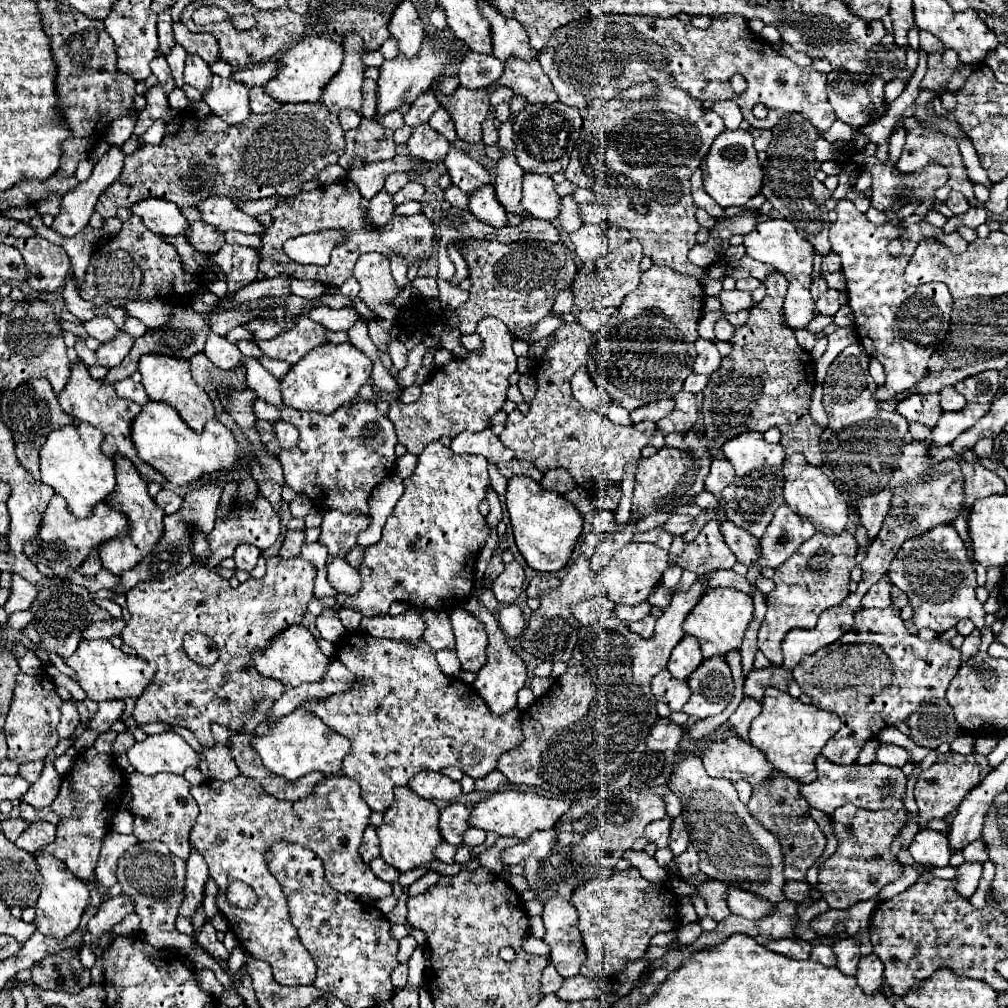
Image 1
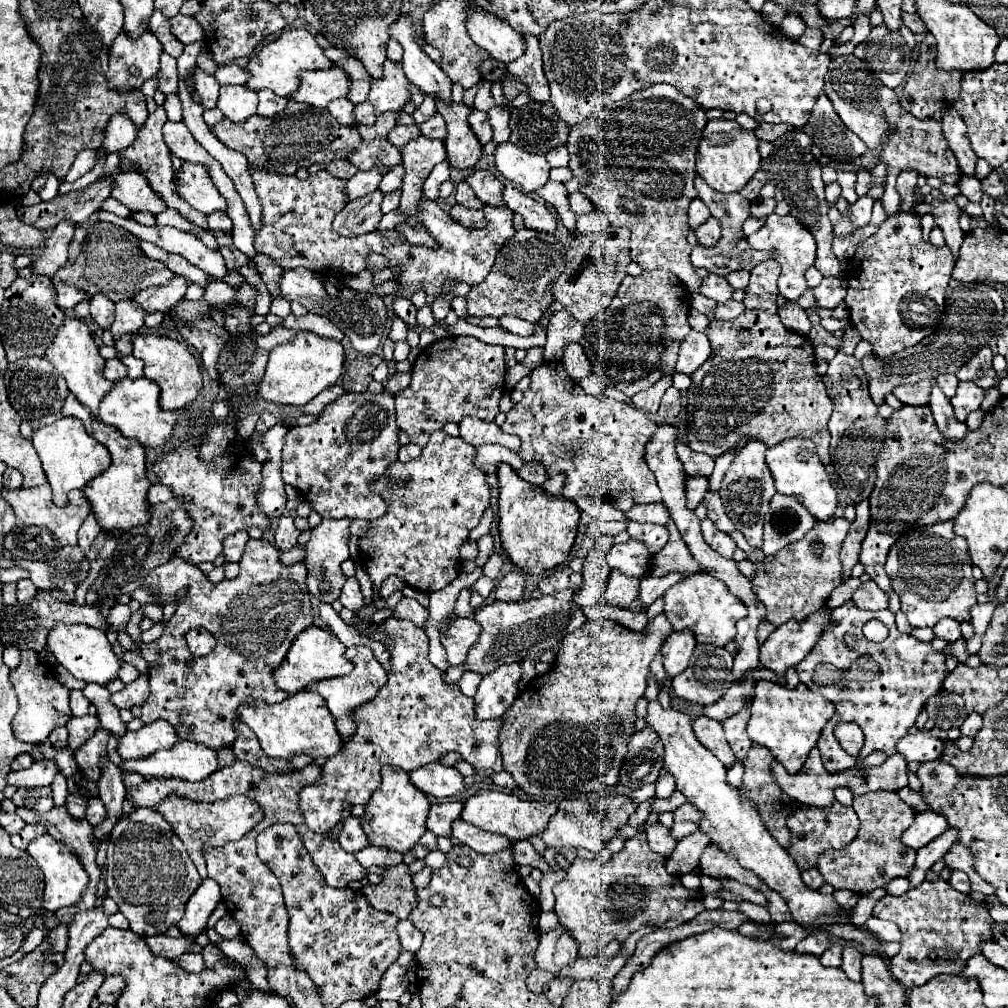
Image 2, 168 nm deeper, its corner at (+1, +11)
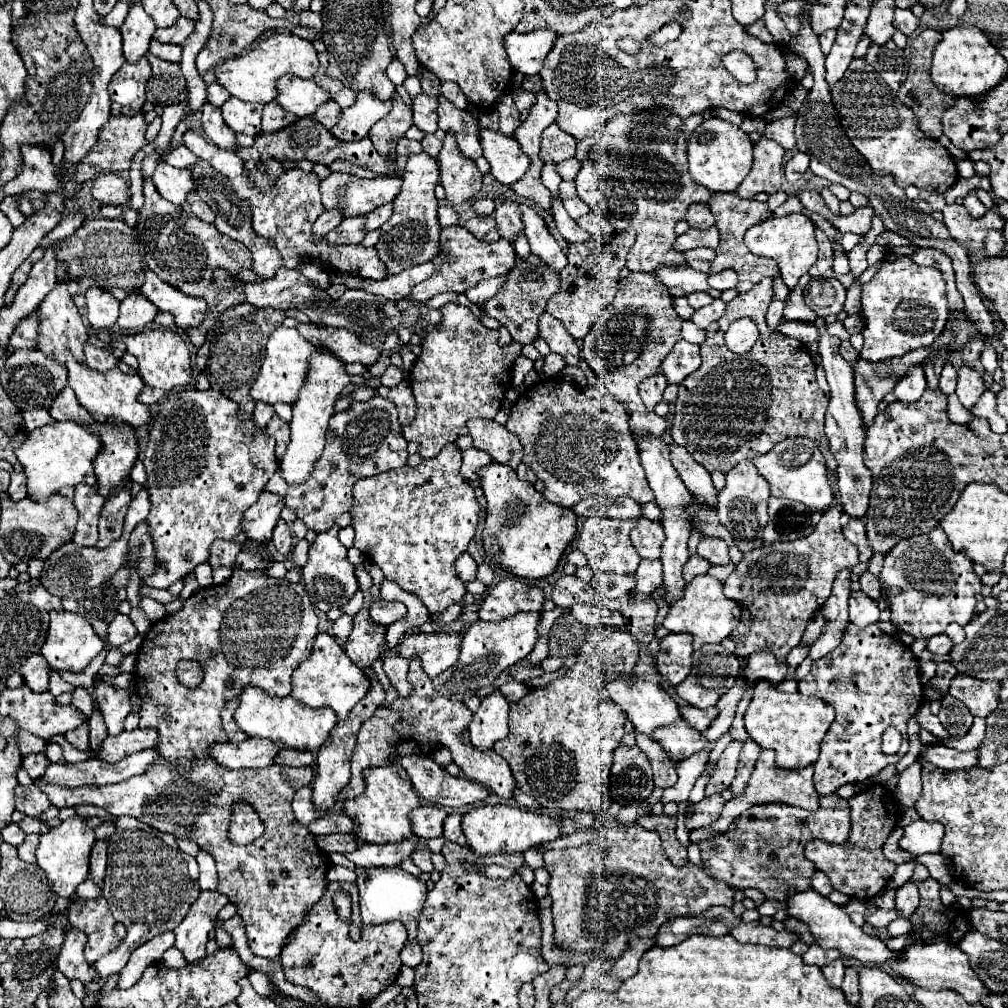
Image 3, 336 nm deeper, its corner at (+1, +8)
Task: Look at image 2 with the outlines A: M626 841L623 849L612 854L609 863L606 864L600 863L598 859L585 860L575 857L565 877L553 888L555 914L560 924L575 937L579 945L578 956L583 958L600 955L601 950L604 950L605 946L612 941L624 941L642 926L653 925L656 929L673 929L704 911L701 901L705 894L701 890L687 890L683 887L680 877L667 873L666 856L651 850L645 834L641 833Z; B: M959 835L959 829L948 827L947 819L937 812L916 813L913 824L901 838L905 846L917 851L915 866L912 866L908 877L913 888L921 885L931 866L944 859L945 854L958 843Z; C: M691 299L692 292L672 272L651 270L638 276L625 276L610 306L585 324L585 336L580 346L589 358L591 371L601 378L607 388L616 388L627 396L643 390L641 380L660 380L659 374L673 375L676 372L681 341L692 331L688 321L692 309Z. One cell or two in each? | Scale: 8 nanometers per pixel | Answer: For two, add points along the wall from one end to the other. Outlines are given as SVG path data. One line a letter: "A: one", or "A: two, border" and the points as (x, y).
A: one
B: two, border (947, 826), (941, 834), (917, 851)
C: one

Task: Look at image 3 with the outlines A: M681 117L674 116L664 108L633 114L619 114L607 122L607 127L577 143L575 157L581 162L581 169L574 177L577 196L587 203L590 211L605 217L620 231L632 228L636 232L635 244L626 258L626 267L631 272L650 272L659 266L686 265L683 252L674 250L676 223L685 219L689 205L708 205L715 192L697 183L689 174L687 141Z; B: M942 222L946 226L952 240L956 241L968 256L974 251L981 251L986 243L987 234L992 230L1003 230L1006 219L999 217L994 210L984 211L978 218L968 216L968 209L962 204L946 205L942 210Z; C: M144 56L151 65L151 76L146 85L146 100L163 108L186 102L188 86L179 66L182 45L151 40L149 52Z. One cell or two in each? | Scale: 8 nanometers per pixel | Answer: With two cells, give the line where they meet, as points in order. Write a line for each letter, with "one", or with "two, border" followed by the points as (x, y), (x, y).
A: one
B: one
C: two, border (149, 52), (165, 60), (178, 63)

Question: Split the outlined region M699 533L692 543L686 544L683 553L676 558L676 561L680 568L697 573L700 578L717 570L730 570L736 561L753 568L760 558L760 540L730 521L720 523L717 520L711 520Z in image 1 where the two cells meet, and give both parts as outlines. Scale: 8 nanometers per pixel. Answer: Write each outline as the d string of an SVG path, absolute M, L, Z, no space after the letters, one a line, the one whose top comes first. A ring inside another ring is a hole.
M709 521L699 533L676 558L678 566L697 573L700 578L717 570L732 569L737 558L720 533L720 522Z
M730 521L720 523L720 533L724 536L724 541L736 555L737 561L745 566L753 568L760 558L760 540L749 535L745 529L734 525Z

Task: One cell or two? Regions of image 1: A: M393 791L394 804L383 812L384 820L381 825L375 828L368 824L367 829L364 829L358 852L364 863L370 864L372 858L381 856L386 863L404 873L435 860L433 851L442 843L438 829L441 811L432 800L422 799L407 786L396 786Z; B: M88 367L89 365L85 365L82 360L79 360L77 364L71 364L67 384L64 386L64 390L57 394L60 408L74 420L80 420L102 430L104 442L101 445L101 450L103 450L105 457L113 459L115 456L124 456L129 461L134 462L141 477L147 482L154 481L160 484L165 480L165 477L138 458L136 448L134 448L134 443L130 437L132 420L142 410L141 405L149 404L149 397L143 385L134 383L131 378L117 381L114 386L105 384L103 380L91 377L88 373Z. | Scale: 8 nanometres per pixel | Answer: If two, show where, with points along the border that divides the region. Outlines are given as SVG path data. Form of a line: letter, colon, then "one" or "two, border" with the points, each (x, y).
A: two, border (375, 828), (379, 841), (380, 855)
B: two, border (113, 386), (113, 389), (119, 396), (136, 402), (140, 406)

